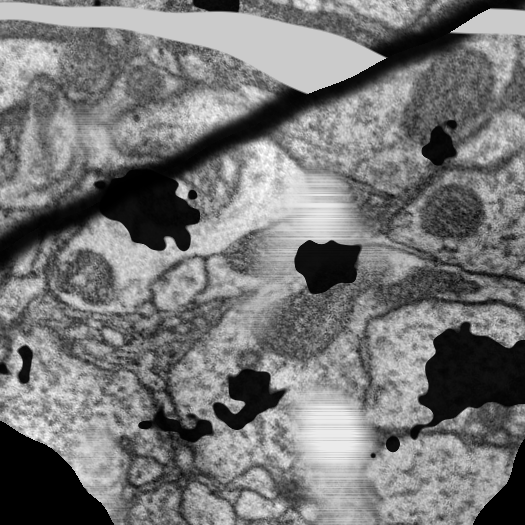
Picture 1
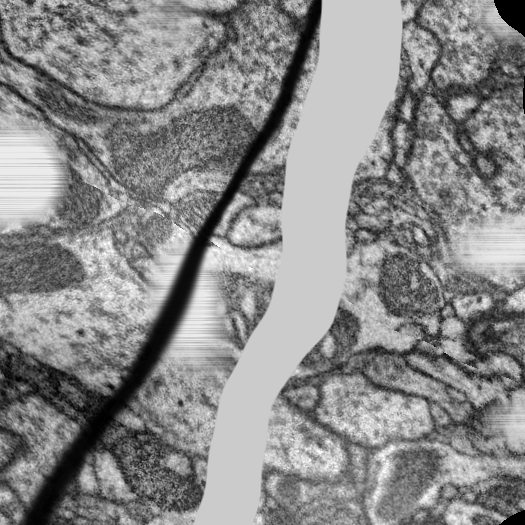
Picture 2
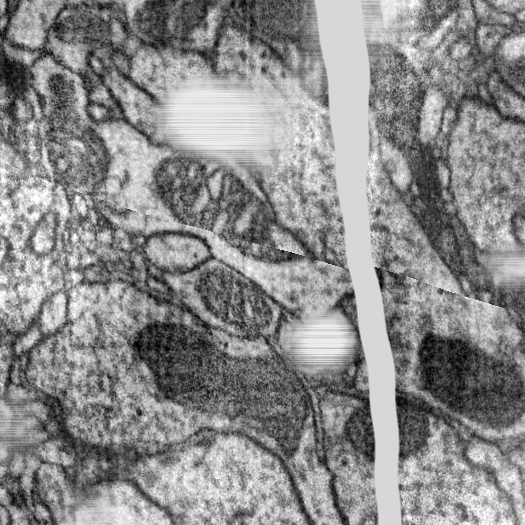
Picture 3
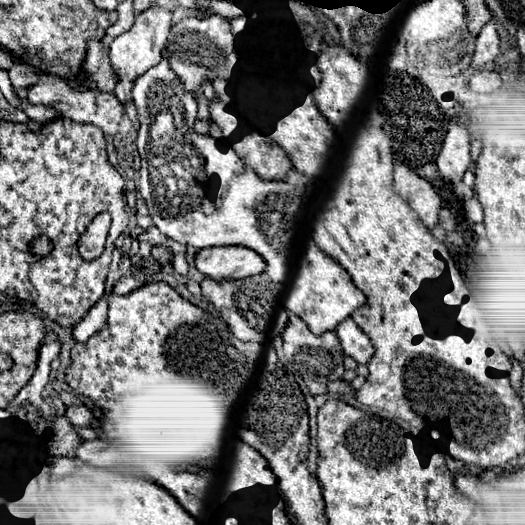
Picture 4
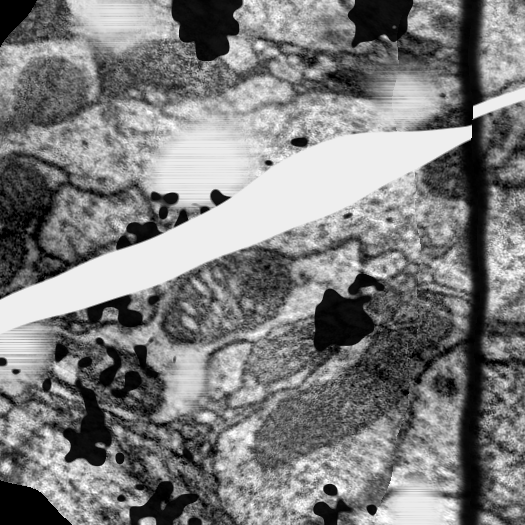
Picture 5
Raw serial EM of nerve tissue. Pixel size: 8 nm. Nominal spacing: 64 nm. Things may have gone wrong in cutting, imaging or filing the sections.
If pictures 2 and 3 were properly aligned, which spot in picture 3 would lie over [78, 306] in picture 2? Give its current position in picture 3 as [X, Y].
[440, 317]

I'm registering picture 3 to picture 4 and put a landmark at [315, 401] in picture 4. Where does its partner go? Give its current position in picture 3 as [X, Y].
[314, 394]

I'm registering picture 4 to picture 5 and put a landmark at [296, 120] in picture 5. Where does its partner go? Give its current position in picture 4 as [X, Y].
[408, 250]

